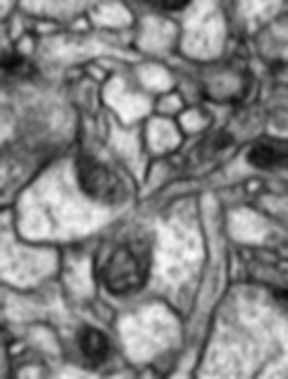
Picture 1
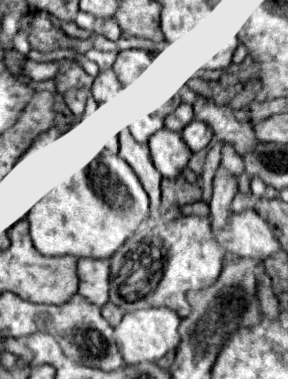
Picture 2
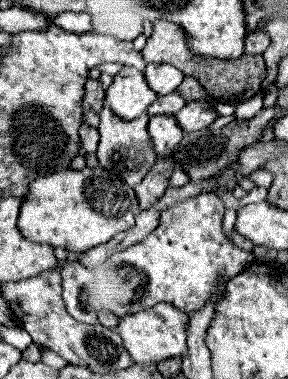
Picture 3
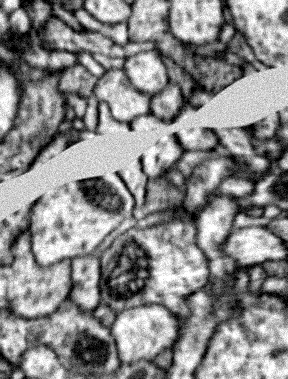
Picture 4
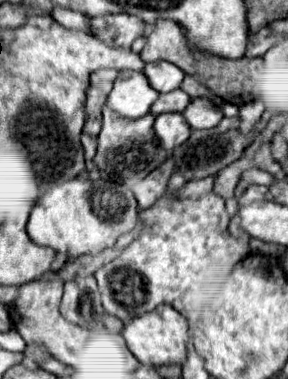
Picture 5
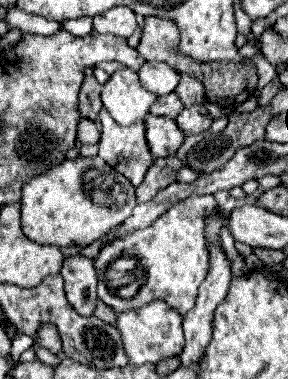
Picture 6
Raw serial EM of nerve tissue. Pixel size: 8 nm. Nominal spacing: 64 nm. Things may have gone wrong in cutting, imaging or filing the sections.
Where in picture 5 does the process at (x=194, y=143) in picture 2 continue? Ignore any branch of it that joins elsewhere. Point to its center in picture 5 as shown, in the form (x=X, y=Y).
(x=203, y=113)

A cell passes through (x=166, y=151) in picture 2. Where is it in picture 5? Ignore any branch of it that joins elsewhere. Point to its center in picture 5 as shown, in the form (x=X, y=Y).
(x=174, y=129)

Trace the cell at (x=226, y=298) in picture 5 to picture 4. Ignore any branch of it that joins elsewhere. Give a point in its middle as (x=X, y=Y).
(x=257, y=354)

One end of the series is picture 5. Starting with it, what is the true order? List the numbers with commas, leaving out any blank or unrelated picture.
5, 3, 6, 1, 4, 2

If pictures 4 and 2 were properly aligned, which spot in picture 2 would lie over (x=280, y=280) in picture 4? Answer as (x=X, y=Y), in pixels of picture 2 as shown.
(x=285, y=282)

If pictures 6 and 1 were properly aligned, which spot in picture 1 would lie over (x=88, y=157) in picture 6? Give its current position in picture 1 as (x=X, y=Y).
(x=89, y=157)

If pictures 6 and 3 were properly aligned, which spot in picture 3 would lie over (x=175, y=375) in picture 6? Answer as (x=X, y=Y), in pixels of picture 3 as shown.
(x=177, y=372)

